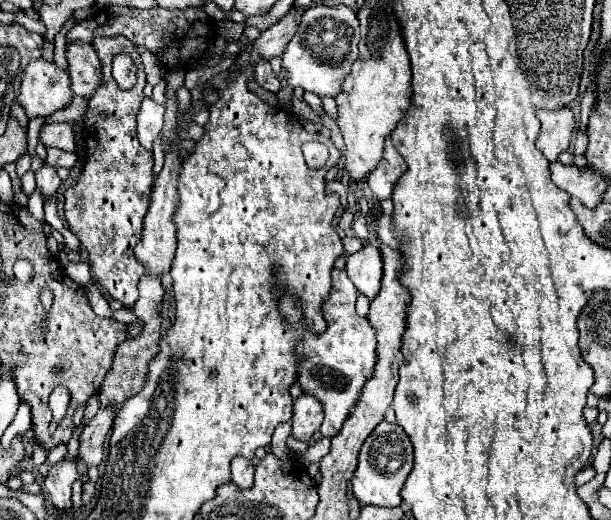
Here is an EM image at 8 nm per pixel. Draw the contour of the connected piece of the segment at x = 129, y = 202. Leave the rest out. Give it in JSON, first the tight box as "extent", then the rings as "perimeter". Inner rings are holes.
{"extent":[63,36,155,308],"perimeter":[[[99,36],[93,40],[93,48],[97,50],[101,66],[103,66],[103,84],[99,86],[95,96],[89,98],[89,110],[85,116],[85,132],[87,132],[85,140],[87,140],[87,154],[89,156],[87,156],[87,162],[83,166],[79,180],[73,186],[69,186],[63,194],[65,196],[63,210],[65,210],[69,230],[81,240],[81,244],[89,252],[89,264],[91,264],[91,272],[93,272],[97,284],[101,284],[113,300],[119,300],[127,308],[133,308],[135,302],[139,300],[137,282],[139,282],[139,276],[143,276],[143,272],[145,272],[145,266],[137,260],[133,248],[141,240],[143,216],[149,208],[151,190],[155,184],[153,154],[147,152],[139,144],[139,136],[137,136],[137,112],[139,112],[139,106],[143,102],[143,89],[147,80],[145,70],[143,70],[143,62],[141,62],[141,54],[135,50],[135,44],[131,40],[127,40],[125,36]],[[119,52],[131,54],[131,58],[137,64],[137,82],[127,92],[123,92],[111,76],[111,60]]]}

